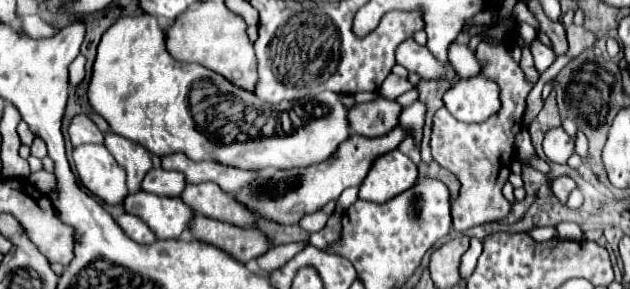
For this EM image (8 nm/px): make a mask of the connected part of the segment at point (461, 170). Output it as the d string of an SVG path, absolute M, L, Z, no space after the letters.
M481 41L477 47L477 59L483 63L483 75L491 81L497 81L501 87L501 109L497 115L489 117L483 123L463 123L457 121L453 115L447 113L447 109L441 109L435 113L433 119L433 133L431 133L431 151L433 159L457 175L461 181L461 193L451 203L451 217L453 217L453 229L455 231L467 231L471 227L499 221L503 219L511 203L503 197L501 187L509 179L509 173L499 173L503 161L513 159L513 141L515 133L521 127L523 113L525 113L525 97L531 91L531 83L527 83L523 71L509 55L507 45L495 45Z

